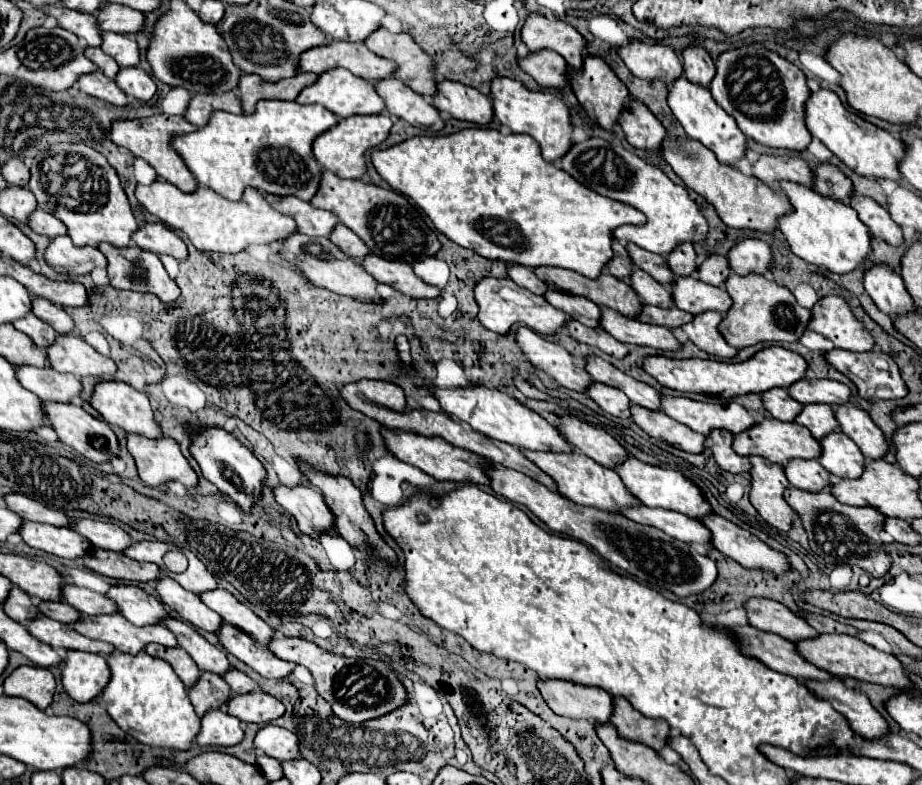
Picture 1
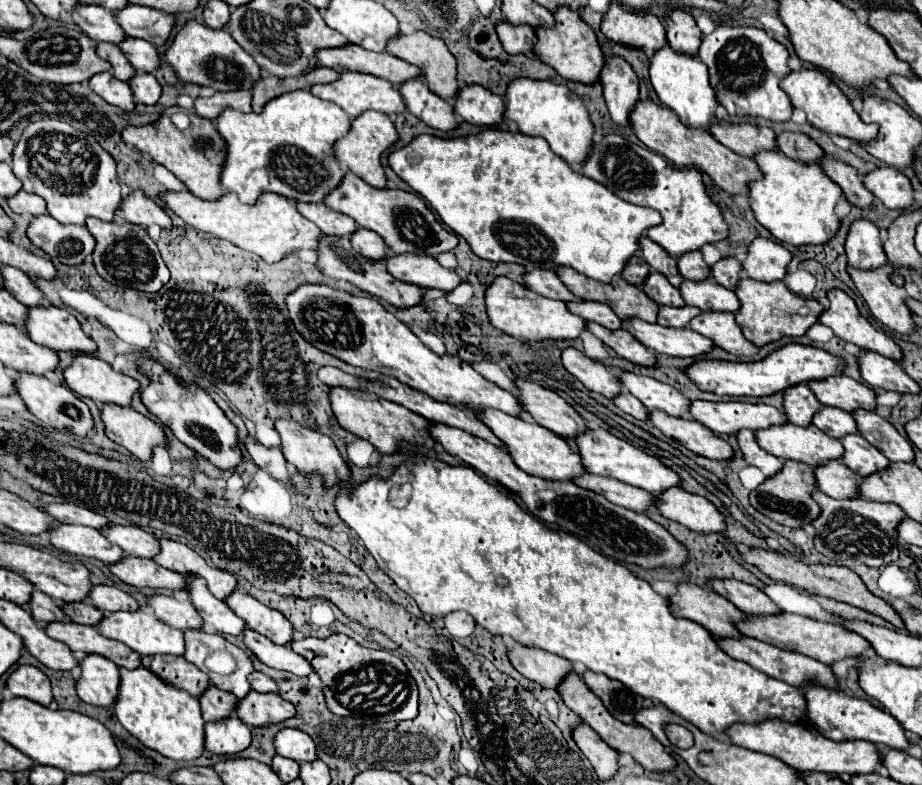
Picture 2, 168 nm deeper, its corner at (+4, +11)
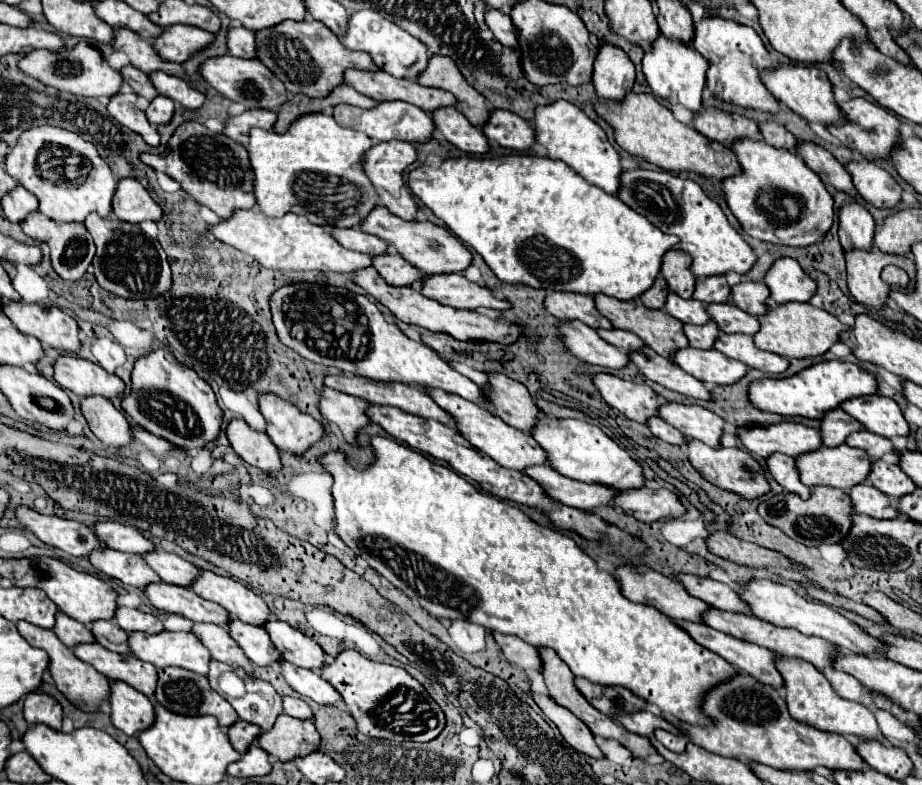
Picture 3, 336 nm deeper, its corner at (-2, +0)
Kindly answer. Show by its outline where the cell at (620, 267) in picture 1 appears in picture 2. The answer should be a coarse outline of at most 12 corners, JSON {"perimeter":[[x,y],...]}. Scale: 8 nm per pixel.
{"perimeter":[[631,256],[621,272],[629,284],[643,284],[649,264]]}

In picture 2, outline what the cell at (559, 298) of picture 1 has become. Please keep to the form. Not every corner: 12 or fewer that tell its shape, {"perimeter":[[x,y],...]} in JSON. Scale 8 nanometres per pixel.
{"perimeter":[[565,302],[569,312],[609,330],[621,328],[603,302]]}

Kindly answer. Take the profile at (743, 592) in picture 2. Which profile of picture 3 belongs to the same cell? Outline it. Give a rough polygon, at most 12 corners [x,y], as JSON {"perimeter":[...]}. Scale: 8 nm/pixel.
{"perimeter":[[677,573],[689,595],[715,609],[749,613],[725,583]]}

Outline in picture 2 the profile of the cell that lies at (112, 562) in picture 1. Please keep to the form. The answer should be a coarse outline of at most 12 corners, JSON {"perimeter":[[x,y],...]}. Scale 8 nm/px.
{"perimeter":[[149,558],[107,566],[133,586],[183,590],[185,576]]}

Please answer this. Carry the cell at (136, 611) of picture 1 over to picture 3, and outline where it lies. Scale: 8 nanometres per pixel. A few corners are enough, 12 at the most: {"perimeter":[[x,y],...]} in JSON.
{"perimeter":[[195,623],[193,633],[213,659],[253,675],[255,665],[229,629]]}

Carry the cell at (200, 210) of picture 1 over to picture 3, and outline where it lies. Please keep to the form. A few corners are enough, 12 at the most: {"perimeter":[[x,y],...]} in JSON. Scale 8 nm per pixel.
{"perimeter":[[235,211],[219,241],[277,271],[355,273],[371,255],[295,213]]}

